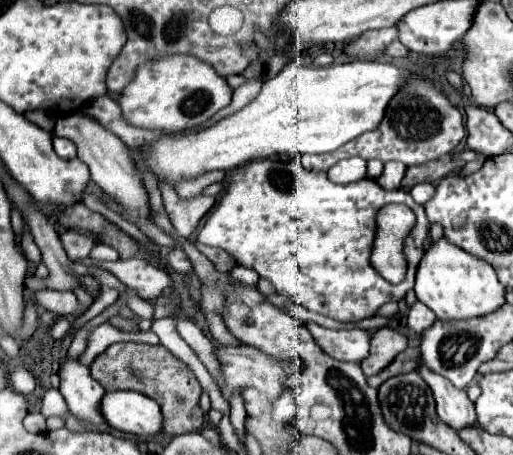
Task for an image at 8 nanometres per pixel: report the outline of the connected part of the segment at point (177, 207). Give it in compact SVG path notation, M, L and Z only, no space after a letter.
M167 182L159 184L161 196L163 196L163 206L165 212L173 224L173 228L177 230L179 236L189 238L193 234L193 230L199 226L199 220L211 210L211 206L215 204L213 196L195 196L195 198L179 198L175 188Z

